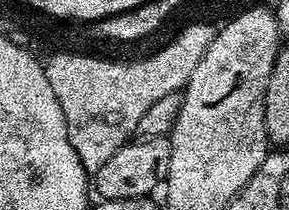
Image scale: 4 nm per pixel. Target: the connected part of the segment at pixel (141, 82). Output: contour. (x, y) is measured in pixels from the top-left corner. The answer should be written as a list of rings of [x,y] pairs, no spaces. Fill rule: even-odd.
[[[193,23],[185,27],[162,51],[149,55],[146,59],[137,59],[134,63],[116,63],[113,59],[96,59],[93,55],[69,55],[70,53],[53,53],[44,64],[47,81],[51,81],[51,89],[55,89],[55,97],[59,97],[59,105],[63,109],[63,117],[67,121],[67,137],[79,153],[79,161],[87,173],[96,173],[103,169],[104,163],[115,157],[117,150],[134,138],[139,120],[143,113],[159,101],[159,97],[167,97],[167,93],[175,93],[184,88],[186,81],[195,73],[195,65],[207,53],[207,45],[211,45],[215,27],[209,23]]]

